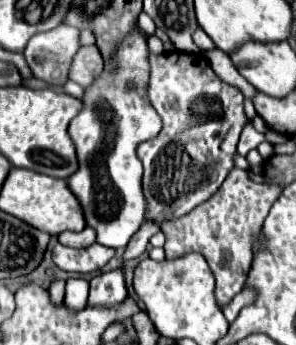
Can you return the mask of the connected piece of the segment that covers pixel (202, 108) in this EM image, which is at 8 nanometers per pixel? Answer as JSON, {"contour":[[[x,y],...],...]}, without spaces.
{"contour":[[[165,52],[165,54],[161,54],[161,56],[153,56],[153,54],[151,54],[149,60],[151,60],[149,102],[153,104],[153,108],[157,110],[157,114],[163,118],[163,130],[159,132],[157,138],[143,142],[143,144],[137,148],[137,156],[139,156],[139,160],[143,162],[143,168],[145,168],[145,172],[143,172],[143,194],[145,194],[145,198],[147,198],[147,214],[145,214],[145,218],[147,218],[147,220],[157,220],[157,224],[161,224],[161,222],[167,220],[167,218],[179,218],[179,216],[187,214],[189,210],[193,210],[193,208],[199,206],[201,202],[209,200],[211,194],[219,188],[219,184],[225,180],[227,172],[233,168],[233,154],[237,152],[239,134],[241,134],[241,130],[243,130],[243,126],[245,126],[245,122],[247,122],[247,116],[245,116],[245,112],[243,112],[243,94],[241,94],[241,90],[235,88],[235,86],[231,86],[231,84],[227,84],[227,82],[223,82],[223,80],[213,72],[213,68],[209,66],[209,60],[207,60],[205,54],[195,54],[195,56],[193,56],[193,54],[185,54],[185,52]]]}

